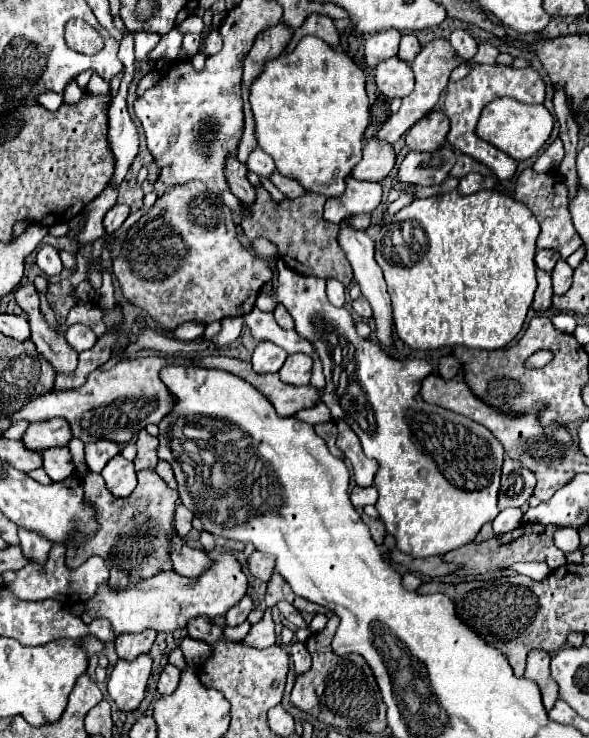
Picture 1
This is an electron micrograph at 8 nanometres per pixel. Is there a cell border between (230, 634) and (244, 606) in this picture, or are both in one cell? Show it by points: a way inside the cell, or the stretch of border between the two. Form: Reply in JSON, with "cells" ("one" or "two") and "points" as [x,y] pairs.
{"cells":"two","points":[[225,626],[237,627],[247,620]]}

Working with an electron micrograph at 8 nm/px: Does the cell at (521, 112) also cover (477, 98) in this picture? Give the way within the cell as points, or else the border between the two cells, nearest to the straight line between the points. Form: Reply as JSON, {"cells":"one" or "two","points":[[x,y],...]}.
{"cells":"two","points":[[518,162],[477,135],[476,128],[481,111],[487,103],[504,96],[523,103],[543,104]]}

